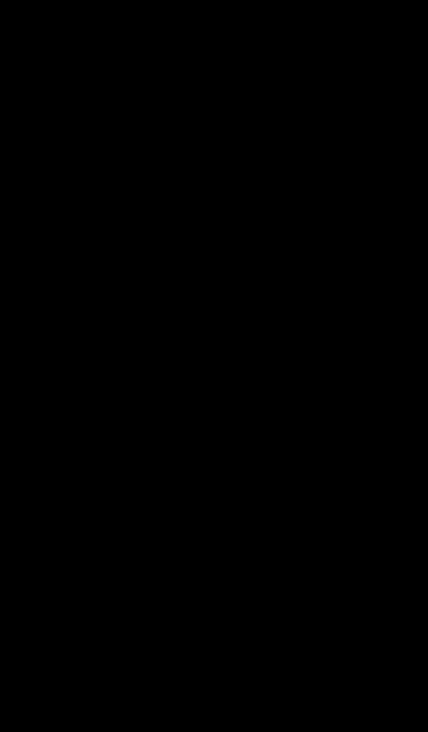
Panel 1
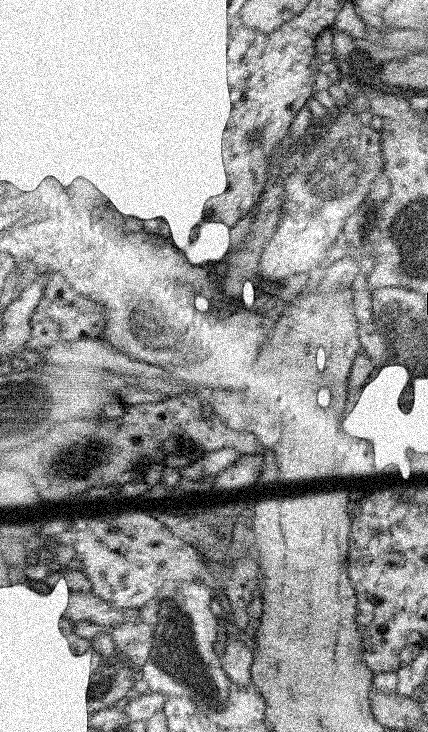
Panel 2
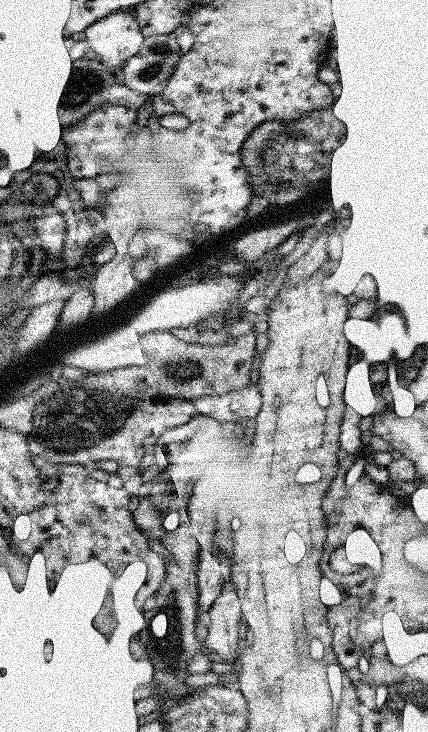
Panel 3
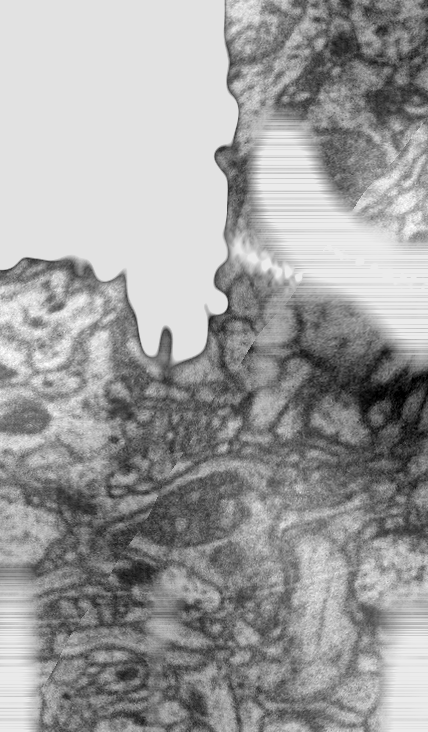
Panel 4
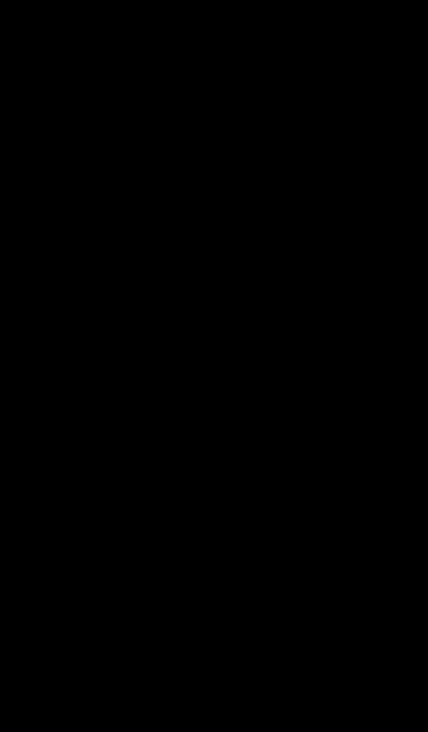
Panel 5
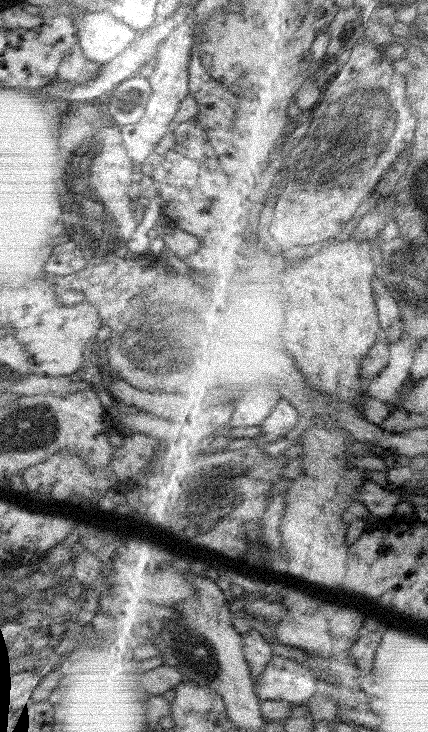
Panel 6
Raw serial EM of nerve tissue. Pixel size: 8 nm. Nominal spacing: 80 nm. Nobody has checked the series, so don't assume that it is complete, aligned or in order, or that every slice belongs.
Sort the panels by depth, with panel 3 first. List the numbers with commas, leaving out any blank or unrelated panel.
3, 2, 6, 4

